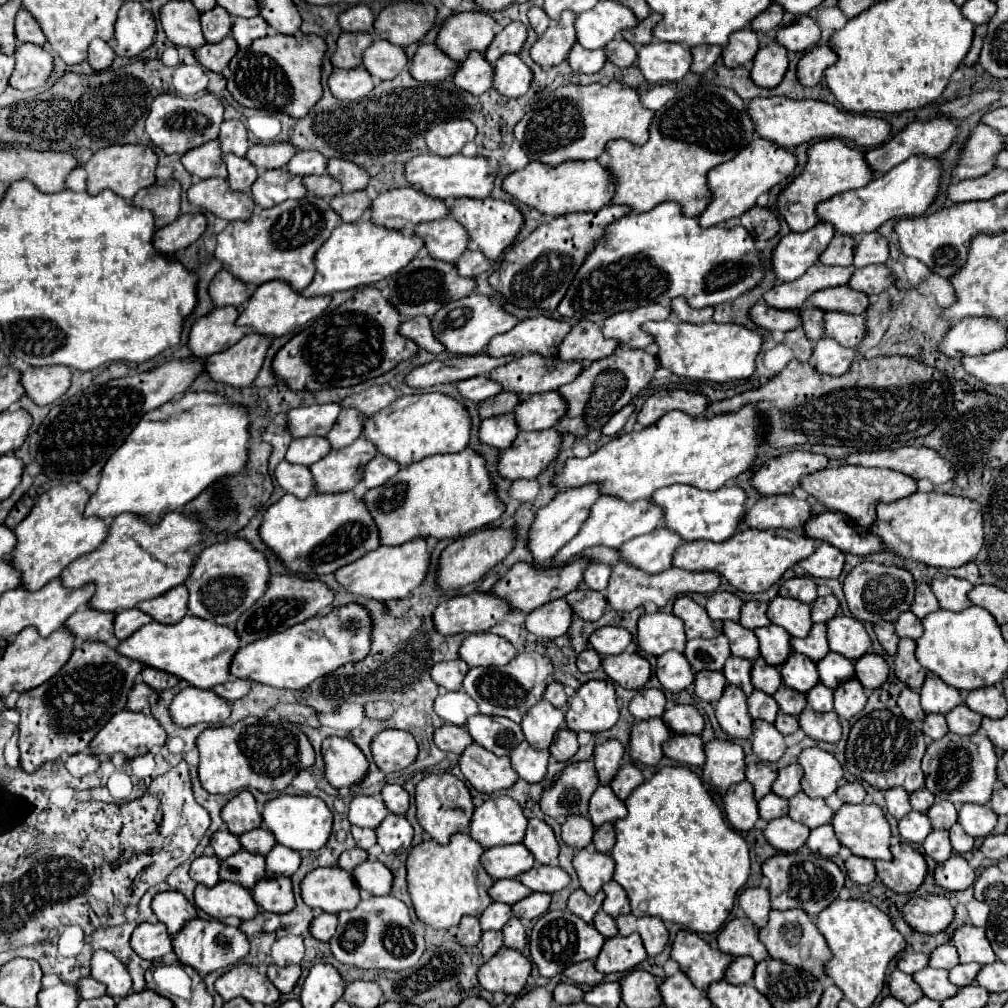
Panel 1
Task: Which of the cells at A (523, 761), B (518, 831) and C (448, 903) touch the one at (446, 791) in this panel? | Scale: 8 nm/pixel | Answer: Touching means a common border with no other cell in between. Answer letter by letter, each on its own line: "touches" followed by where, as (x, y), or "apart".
A: apart
B: touches (470, 819)
C: touches (449, 838)

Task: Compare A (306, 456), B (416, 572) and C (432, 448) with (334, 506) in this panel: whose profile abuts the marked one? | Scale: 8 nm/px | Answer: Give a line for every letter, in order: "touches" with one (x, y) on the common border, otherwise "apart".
A: apart
B: touches (357, 559)
C: apart

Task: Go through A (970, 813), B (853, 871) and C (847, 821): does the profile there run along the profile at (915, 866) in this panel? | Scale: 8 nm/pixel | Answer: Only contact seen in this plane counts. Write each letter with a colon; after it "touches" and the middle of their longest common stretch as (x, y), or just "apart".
A: apart
B: touches (875, 869)
C: touches (889, 851)

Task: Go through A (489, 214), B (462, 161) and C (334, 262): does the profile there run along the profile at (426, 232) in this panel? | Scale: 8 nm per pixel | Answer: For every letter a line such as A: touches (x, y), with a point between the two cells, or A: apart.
A: touches (464, 228)
B: apart
C: touches (419, 237)

